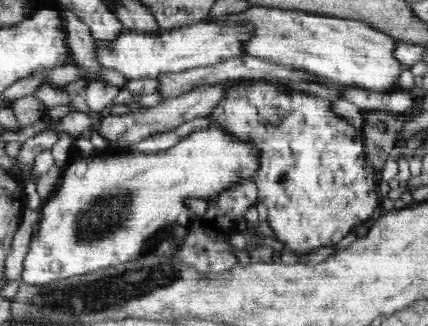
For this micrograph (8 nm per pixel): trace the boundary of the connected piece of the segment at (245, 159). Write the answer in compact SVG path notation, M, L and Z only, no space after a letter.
M216 127L206 128L201 131L196 131L188 134L176 145L166 149L160 150L157 153L140 154L135 152L128 152L122 156L120 155L106 155L106 157L100 158L81 158L78 160L71 160L62 171L61 178L52 191L50 197L42 202L40 206L39 223L37 225L38 233L31 237L29 244L29 251L27 252L23 261L23 271L21 274L22 283L43 286L49 283L57 282L59 279L68 279L77 275L86 275L95 272L96 269L109 268L118 264L123 264L138 256L144 252L142 247L146 245L146 241L160 229L170 228L170 225L182 225L186 227L190 223L190 219L194 217L192 210L186 208L184 199L208 199L210 195L218 195L222 189L228 189L234 184L238 184L243 177L253 181L255 171L258 171L258 150L254 149L254 146L246 144L246 142L238 141L238 138L234 138L232 134L226 133L224 130L219 130Z

